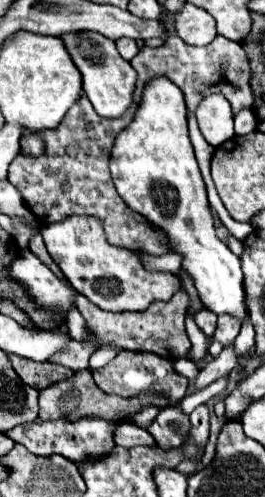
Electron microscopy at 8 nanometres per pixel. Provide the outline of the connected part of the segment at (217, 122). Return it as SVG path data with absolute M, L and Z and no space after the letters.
M219 93L207 95L207 99L199 103L195 115L197 115L199 129L209 145L219 147L227 139L233 139L235 135L233 111L223 95Z

